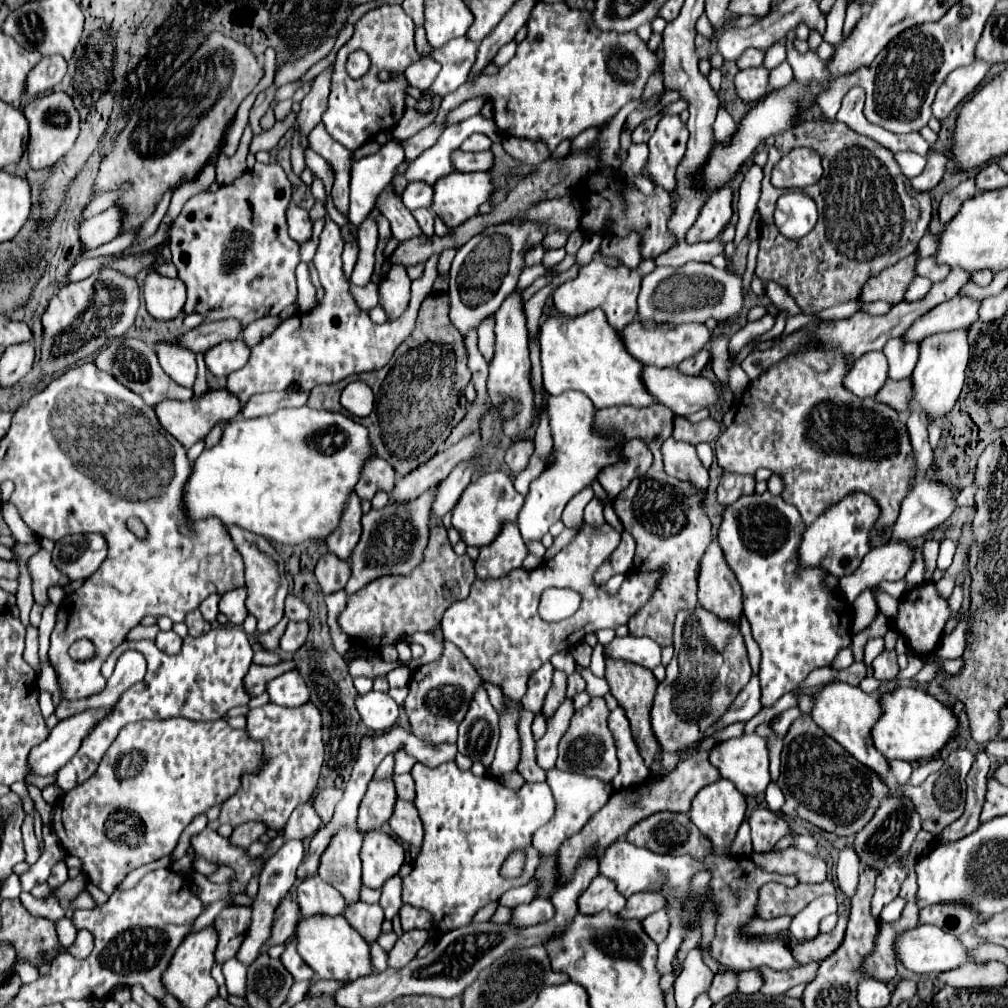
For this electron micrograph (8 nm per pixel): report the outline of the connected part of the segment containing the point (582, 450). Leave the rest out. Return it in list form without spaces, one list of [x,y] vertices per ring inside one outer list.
[[[568,391],[556,397],[548,397],[548,419],[550,419],[550,429],[552,429],[552,439],[556,447],[554,463],[530,485],[530,493],[526,495],[526,503],[520,509],[518,515],[518,527],[522,533],[524,543],[530,541],[540,541],[542,535],[548,533],[550,525],[554,525],[566,503],[582,491],[586,485],[592,483],[592,479],[600,473],[600,469],[616,463],[620,459],[620,449],[616,449],[616,437],[602,437],[592,431],[594,423],[594,405],[584,397],[580,391]]]

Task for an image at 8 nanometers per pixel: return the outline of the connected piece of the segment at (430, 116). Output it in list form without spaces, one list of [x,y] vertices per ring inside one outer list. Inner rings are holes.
[[[434,96],[432,98],[432,110],[427,114],[419,113],[414,108],[405,108],[402,119],[392,130],[393,137],[404,141],[428,126],[435,119],[441,101],[441,98]]]

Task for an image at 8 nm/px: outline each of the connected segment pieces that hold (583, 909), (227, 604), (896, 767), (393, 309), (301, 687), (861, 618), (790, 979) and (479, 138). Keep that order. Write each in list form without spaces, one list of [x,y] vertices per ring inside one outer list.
[[[604,875],[594,877],[590,887],[582,893],[578,899],[578,909],[584,915],[594,915],[600,911],[610,911],[610,913],[620,913],[626,905],[626,897],[618,893],[614,881],[610,881]]]
[[[244,587],[232,589],[220,597],[220,603],[218,603],[220,613],[224,613],[232,625],[242,625],[248,615],[244,601],[246,601],[246,589]]]
[[[890,761],[890,767],[892,767],[892,771],[889,771],[886,777],[886,784],[889,788],[894,785],[908,783],[910,773],[912,773],[910,763],[906,763],[906,761]]]
[[[396,265],[388,271],[384,283],[380,285],[380,305],[388,313],[388,319],[398,319],[410,301],[410,283],[412,279],[406,273],[406,267]]]
[[[294,671],[282,673],[280,677],[268,681],[266,693],[270,695],[270,703],[280,707],[300,707],[310,699],[304,679]]]
[[[870,591],[860,593],[860,597],[852,605],[852,611],[854,611],[854,615],[852,615],[852,633],[856,635],[862,629],[866,629],[878,613],[878,605],[876,605],[872,593]]]
[[[810,961],[804,967],[794,967],[788,971],[772,971],[772,969],[760,969],[764,975],[764,987],[760,992],[768,997],[782,995],[786,993],[790,987],[800,985],[800,983],[808,983],[812,979],[812,975],[816,973],[818,961]]]
[[[472,135],[468,137],[464,143],[462,143],[462,151],[488,151],[492,145],[492,141],[486,137],[486,135]]]

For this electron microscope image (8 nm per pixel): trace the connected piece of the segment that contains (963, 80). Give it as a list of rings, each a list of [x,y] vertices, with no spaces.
[[[976,59],[968,67],[954,69],[946,77],[944,85],[936,93],[936,101],[932,103],[932,115],[936,119],[940,119],[940,121],[946,119],[956,109],[956,105],[964,97],[968,97],[982,83],[982,79],[986,77],[988,69],[990,69],[990,65],[984,63],[984,61],[980,61],[980,59]]]

